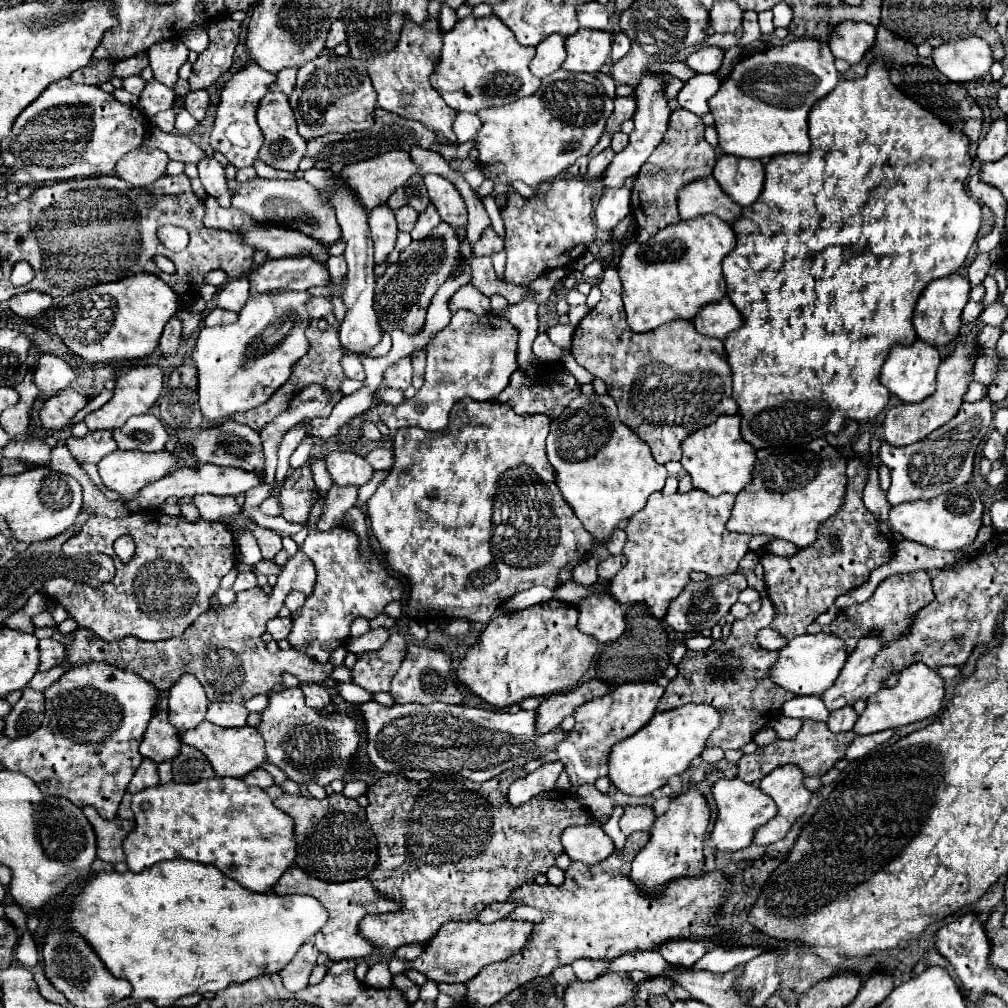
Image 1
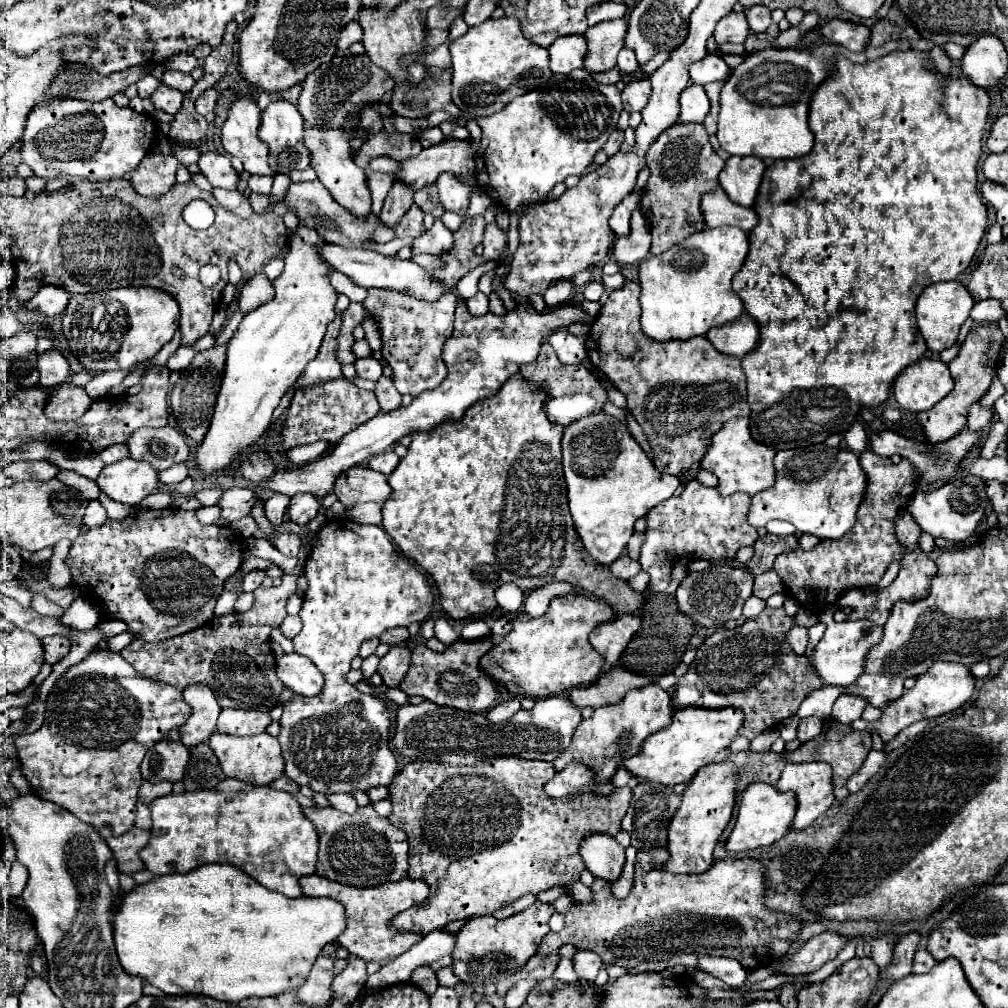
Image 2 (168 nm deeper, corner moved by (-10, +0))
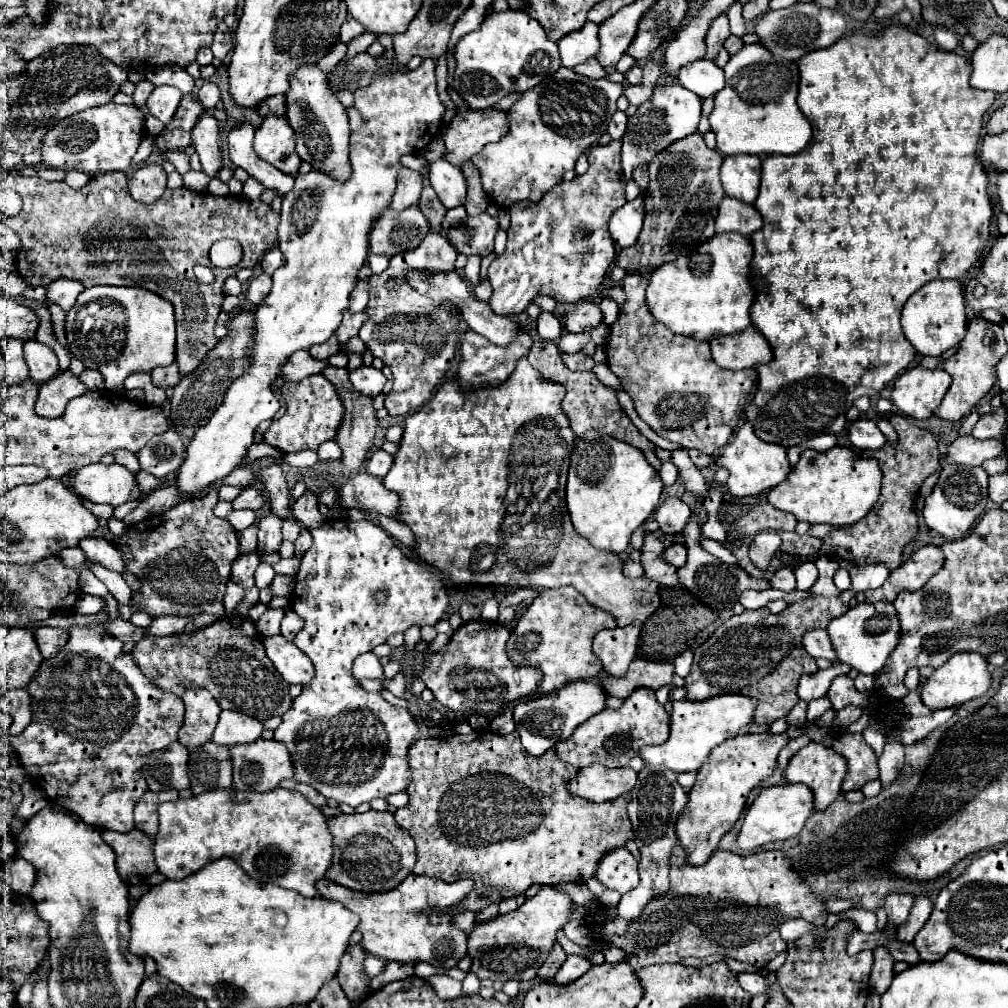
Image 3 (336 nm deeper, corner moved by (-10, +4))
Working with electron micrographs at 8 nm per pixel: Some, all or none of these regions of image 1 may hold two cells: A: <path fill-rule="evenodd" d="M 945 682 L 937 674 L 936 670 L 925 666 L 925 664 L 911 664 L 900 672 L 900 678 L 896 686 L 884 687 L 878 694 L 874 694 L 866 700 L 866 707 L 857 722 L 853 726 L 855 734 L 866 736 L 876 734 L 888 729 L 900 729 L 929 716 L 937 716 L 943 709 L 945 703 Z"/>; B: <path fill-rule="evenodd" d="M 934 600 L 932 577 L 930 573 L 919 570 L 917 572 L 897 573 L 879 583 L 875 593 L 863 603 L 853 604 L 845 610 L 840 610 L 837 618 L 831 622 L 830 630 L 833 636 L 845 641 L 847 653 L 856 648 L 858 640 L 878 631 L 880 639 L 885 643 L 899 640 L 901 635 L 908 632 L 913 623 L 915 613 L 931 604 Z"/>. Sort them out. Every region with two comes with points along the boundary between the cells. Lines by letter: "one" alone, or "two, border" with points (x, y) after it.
A: one
B: one

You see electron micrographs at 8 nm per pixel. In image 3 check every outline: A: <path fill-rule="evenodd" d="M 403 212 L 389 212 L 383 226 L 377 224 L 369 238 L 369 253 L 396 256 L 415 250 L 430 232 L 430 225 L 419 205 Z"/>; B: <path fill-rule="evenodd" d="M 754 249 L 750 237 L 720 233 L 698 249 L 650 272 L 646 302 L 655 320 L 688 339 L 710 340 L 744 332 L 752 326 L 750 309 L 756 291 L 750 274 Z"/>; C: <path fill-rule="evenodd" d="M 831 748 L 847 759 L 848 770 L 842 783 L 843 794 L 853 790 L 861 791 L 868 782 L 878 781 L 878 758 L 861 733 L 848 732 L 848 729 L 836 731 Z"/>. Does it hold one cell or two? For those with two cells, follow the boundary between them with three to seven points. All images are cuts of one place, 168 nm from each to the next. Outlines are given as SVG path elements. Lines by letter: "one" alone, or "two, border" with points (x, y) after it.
A: one
B: one
C: one

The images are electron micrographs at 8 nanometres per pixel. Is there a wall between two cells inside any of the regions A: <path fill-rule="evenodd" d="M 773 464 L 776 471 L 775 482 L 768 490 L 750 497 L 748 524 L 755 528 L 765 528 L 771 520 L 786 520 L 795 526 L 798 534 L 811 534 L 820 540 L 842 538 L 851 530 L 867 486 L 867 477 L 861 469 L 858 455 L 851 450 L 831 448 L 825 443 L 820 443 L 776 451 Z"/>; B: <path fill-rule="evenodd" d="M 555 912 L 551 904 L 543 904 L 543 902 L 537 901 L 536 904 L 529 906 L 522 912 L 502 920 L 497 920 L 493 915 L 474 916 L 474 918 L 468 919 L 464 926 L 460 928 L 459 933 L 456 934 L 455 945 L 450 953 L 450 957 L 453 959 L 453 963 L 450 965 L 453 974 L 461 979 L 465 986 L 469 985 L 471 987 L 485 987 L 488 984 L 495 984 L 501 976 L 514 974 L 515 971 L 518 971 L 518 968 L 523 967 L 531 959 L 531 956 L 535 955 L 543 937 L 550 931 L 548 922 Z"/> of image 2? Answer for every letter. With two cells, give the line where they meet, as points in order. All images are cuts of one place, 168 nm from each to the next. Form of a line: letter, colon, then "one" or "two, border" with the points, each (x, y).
A: one
B: one

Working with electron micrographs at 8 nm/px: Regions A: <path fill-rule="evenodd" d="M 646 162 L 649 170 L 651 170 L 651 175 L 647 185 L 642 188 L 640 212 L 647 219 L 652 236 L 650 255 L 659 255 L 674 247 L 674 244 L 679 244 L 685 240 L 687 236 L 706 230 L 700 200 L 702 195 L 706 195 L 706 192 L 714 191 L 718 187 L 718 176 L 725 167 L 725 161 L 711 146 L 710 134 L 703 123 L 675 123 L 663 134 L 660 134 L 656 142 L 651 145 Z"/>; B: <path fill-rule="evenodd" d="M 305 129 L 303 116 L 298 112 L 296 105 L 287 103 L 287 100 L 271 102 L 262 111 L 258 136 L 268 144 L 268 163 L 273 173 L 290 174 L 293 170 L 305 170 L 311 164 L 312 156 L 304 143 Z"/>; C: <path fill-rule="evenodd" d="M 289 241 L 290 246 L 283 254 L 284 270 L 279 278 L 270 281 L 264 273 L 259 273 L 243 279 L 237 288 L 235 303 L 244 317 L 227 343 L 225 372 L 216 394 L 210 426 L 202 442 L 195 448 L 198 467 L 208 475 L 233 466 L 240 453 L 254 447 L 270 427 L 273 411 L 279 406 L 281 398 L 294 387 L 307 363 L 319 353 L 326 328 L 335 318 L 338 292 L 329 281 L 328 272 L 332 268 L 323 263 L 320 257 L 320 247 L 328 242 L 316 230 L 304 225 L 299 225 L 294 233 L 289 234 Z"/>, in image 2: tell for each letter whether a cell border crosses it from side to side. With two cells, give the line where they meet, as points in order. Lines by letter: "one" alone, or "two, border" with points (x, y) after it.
A: one
B: one
C: two, border (272, 281), (273, 294), (271, 299), (244, 314)

